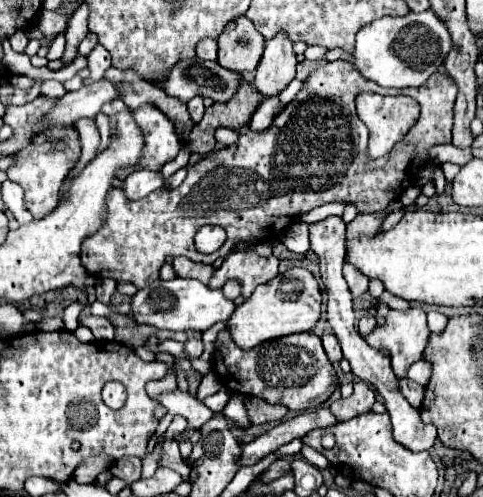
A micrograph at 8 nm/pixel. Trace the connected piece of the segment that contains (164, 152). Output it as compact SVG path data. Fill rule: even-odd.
M154 105L138 107L132 113L146 137L146 147L142 151L138 167L158 171L164 163L172 161L182 147L180 139L176 137L174 123L164 117L164 113L158 111Z

